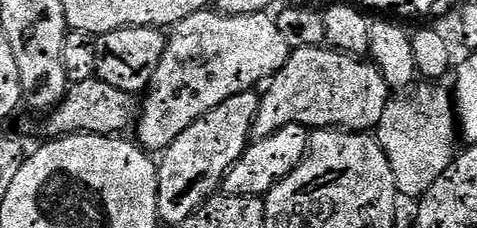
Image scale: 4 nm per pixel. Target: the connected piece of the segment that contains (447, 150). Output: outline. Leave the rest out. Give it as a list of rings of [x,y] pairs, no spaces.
[[[424,82],[407,98],[393,99],[374,129],[374,138],[386,154],[394,173],[396,191],[403,199],[406,197],[418,200],[424,196],[456,157],[458,121],[454,96],[449,89],[447,92],[438,87],[442,86]]]

